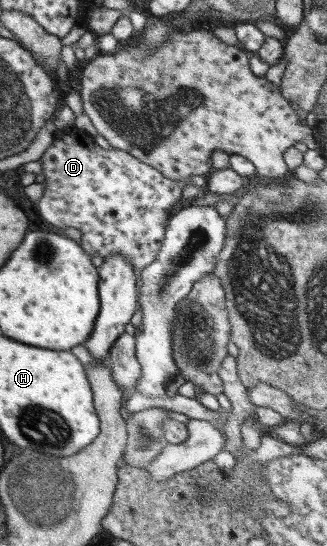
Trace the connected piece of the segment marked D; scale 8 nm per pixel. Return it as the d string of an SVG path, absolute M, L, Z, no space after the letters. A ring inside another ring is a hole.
M79 130L75 134L64 134L54 142L41 156L42 175L45 176L44 196L37 201L38 212L42 218L59 229L77 228L82 232L80 246L90 255L98 253L104 259L112 255L124 255L133 262L137 278L141 270L148 266L159 253L164 240L164 229L172 216L174 206L182 197L182 191L188 184L208 191L208 176L190 177L184 181L165 178L158 170L140 162L125 150L104 149L94 138Z

